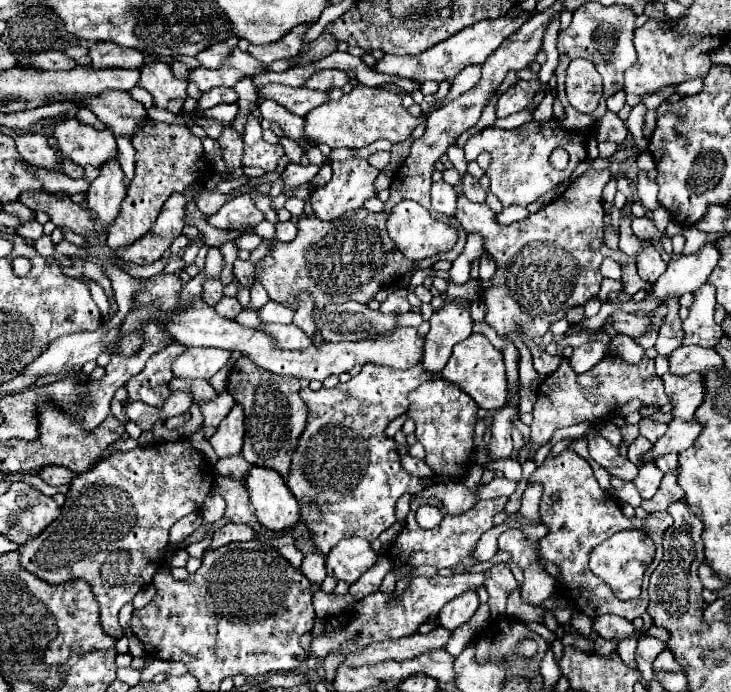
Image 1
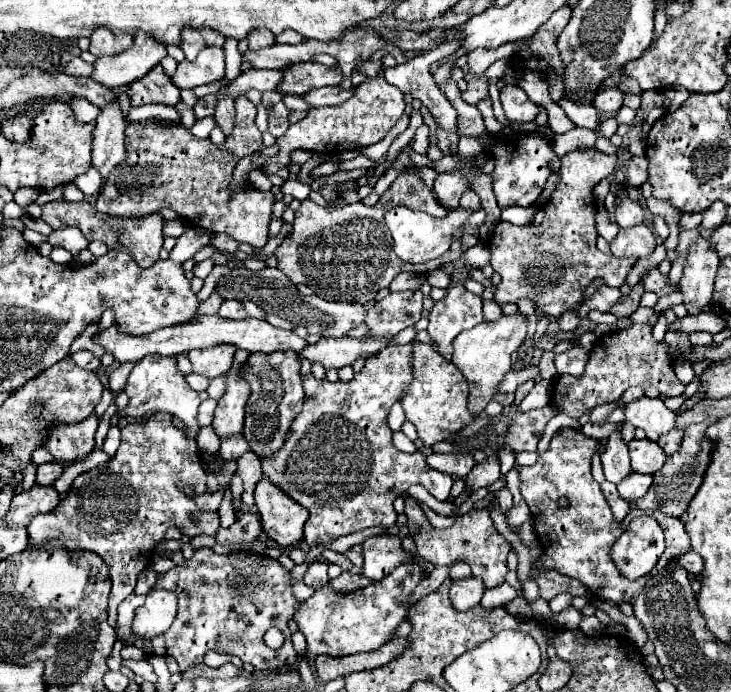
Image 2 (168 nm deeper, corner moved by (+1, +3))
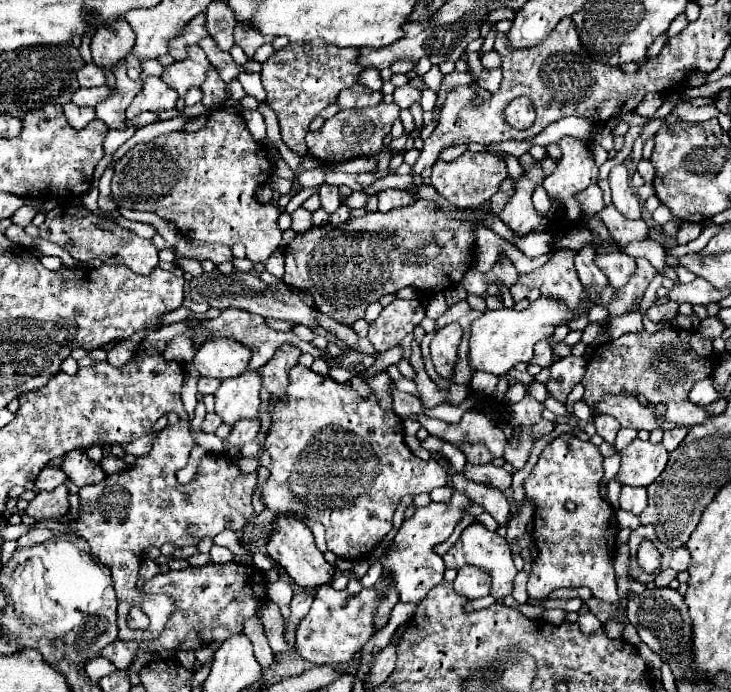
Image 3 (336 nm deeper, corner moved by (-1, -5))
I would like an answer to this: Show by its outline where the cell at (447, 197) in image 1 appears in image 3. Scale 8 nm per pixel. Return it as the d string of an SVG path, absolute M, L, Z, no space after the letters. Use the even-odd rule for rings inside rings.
M465 151L455 161L435 161L431 185L437 189L439 195L443 195L451 205L459 209L481 209L485 203L489 203L491 195L497 191L501 179L507 179L507 167L501 157L489 155L489 153L473 153Z

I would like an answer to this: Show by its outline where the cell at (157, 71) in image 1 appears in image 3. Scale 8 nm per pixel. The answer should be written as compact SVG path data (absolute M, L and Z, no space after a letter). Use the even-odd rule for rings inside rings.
M147 77L143 89L135 95L131 105L127 107L127 119L133 119L143 111L175 109L175 105L177 93L171 87L167 87L167 83L161 77Z

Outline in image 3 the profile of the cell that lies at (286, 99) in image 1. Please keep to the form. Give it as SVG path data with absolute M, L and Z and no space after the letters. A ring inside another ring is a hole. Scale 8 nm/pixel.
M353 85L351 89L345 89L337 97L337 107L339 109L363 109L381 103L383 93L381 91L371 91L363 85Z

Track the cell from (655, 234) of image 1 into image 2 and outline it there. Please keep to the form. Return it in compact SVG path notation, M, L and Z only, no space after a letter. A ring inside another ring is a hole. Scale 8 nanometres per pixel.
M617 189L617 207L615 207L615 221L619 227L633 227L643 223L643 207L639 201L629 199L623 189Z

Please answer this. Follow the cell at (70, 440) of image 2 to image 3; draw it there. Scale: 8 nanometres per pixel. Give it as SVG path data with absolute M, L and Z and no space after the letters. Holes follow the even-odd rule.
M77 449L77 451L69 451L63 457L61 469L67 473L67 477L77 485L93 485L99 483L105 477L105 471L101 469L99 463L95 463L93 459L87 457L85 449Z

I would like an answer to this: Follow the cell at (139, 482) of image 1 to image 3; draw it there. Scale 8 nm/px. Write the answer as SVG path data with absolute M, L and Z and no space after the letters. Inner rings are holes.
M177 421L175 425L167 425L163 431L159 431L157 439L153 441L153 447L147 455L141 455L135 459L135 465L107 475L103 481L95 483L95 485L85 485L79 489L79 493L83 493L83 505L81 505L81 513L77 519L71 521L61 521L67 529L73 529L73 533L77 537L87 539L89 547L95 551L95 555L101 559L101 563L105 563L105 567L111 569L113 586L116 591L118 608L117 608L117 627L119 630L118 637L121 641L147 641L149 639L149 631L135 631L129 629L125 623L127 611L135 605L135 603L143 603L143 597L135 591L135 583L139 581L139 563L145 555L145 549L149 547L161 547L167 541L173 541L177 547L185 547L185 545L197 545L203 537L215 537L217 533L221 533L223 529L241 529L251 517L253 517L253 507L251 507L251 495L257 487L257 475L249 473L249 475L239 475L239 467L231 461L227 461L223 455L207 455L203 457L203 463L199 467L199 477L195 481L191 481L189 485L181 485L177 481L177 471L181 467L187 465L189 453L193 449L193 437L189 433L189 421ZM189 495L189 499L185 501L183 497ZM193 523L199 527L199 535L191 537L185 533L187 525Z

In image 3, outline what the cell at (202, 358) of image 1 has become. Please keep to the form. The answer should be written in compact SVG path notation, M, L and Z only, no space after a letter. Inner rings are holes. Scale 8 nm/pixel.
M221 337L213 339L213 343L203 343L193 357L193 365L203 377L215 377L223 381L241 375L247 369L249 357L251 355L245 345L231 337Z

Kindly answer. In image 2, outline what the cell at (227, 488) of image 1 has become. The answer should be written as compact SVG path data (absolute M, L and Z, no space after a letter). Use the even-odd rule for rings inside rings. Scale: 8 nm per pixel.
M247 451L247 455L241 455L237 459L237 475L241 475L241 479L245 483L245 491L243 491L241 501L243 501L243 505L253 507L255 505L253 491L255 491L257 481L261 479L261 459L253 451Z

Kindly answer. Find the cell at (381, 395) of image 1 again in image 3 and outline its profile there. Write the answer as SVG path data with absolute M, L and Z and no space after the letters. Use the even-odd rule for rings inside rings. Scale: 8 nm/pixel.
M295 365L289 371L289 391L287 391L287 403L279 403L273 411L273 421L271 421L271 433L267 435L263 447L271 457L271 469L269 469L269 479L265 481L265 485L261 485L261 501L265 505L265 509L273 511L273 513L285 513L285 511L293 511L299 517L307 517L313 521L321 521L325 525L327 531L327 549L333 551L337 557L341 559L349 559L349 561L359 561L359 559L367 559L373 551L373 547L391 531L393 527L393 513L399 505L399 501L405 495L417 495L417 493L431 493L435 487L443 487L449 481L449 473L447 469L437 461L437 459L429 459L423 461L419 457L415 457L403 441L403 421L393 413L393 411L385 411L379 407L377 395L371 393L367 399L361 397L349 383L337 383L331 377L323 377L313 373L311 369L303 367L303 365Z

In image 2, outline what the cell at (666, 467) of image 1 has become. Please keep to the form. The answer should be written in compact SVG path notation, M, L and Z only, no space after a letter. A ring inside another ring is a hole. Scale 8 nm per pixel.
M673 427L667 435L661 435L661 437L657 439L657 443L659 443L659 447L665 451L665 455L673 455L673 453L677 451L679 443L681 443L681 437L683 437L683 433L681 433L677 427Z

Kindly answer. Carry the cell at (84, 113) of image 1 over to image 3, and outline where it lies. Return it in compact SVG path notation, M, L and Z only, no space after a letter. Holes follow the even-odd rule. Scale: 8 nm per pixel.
M67 103L67 105L63 105L63 111L65 111L67 121L75 129L83 129L95 119L95 107L77 107L75 103Z

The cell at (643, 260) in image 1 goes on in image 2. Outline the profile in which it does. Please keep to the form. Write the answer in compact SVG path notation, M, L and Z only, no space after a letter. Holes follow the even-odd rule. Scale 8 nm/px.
M647 225L619 229L617 237L611 241L611 253L615 257L649 257L657 247L657 237Z

